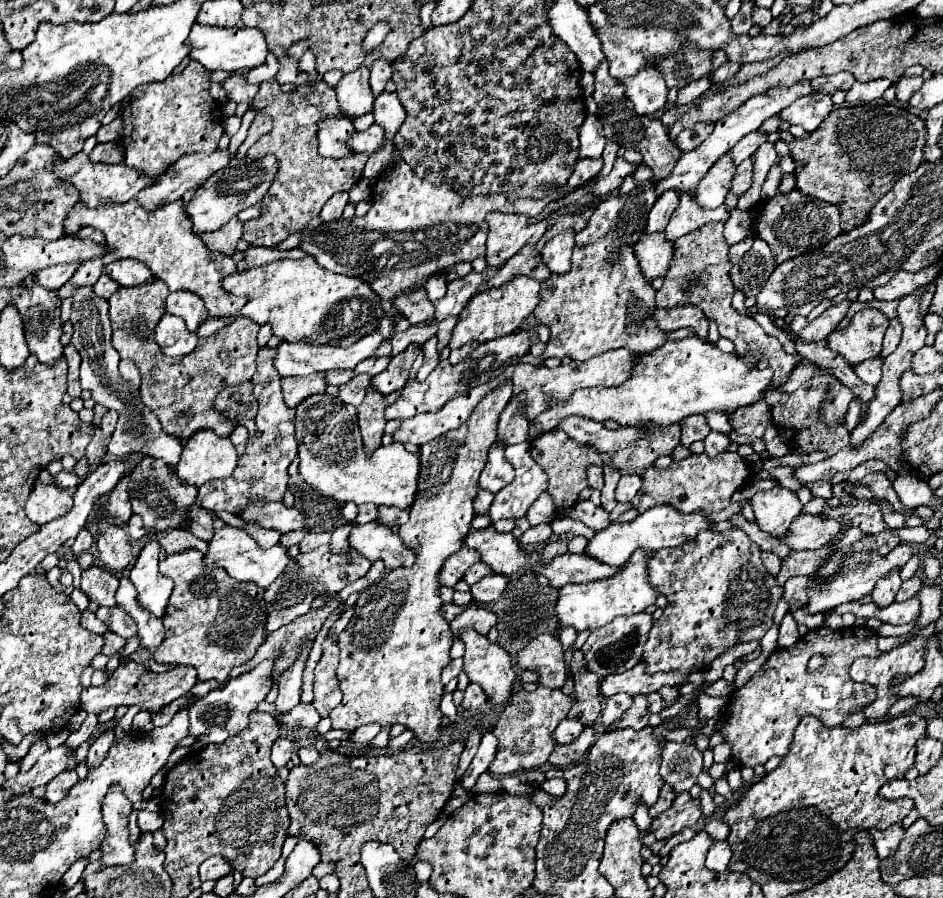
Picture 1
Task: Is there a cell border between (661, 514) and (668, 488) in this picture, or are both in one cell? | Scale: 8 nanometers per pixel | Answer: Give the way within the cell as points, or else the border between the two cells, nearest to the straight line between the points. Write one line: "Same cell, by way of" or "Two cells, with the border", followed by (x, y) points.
Two cells, with the border (638, 514), (642, 515), (642, 513), (656, 505), (671, 505), (671, 508), (687, 514), (695, 512), (707, 514)

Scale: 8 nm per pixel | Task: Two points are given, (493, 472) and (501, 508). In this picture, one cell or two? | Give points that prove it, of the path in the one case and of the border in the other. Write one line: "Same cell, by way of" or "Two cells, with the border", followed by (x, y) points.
Two cells, with the border (495, 494), (514, 481), (514, 466), (505, 456), (507, 446)

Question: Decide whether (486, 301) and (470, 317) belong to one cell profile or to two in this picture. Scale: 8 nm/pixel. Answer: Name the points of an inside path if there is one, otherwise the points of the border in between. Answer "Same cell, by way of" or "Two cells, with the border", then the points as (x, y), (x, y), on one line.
Same cell, by way of (478, 306)

